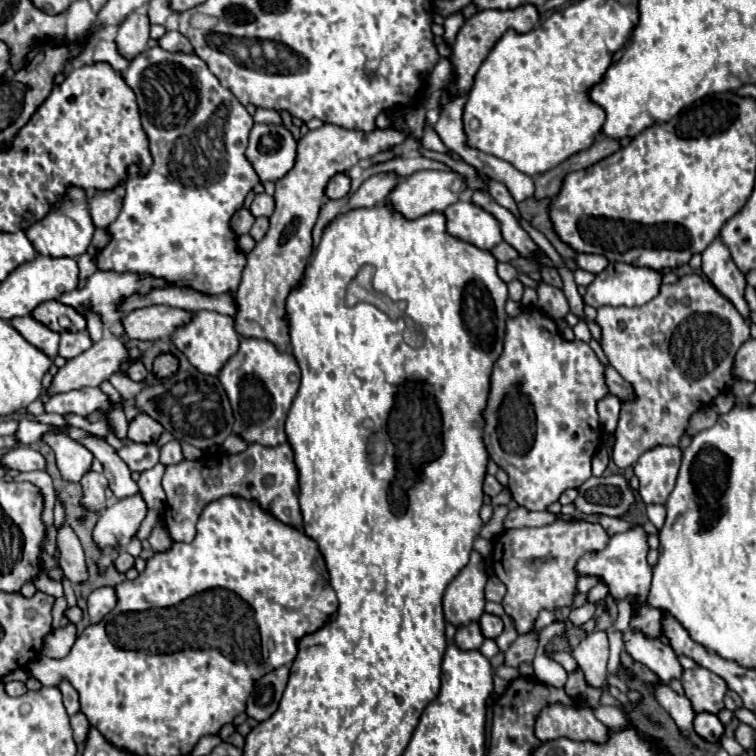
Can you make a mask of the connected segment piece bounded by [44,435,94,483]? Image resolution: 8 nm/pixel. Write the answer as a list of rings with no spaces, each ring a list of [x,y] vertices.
[[[44,435],[44,441],[52,447],[56,455],[56,465],[68,483],[80,483],[80,479],[90,471],[94,455],[86,449],[80,447],[80,443],[68,439],[68,435]]]

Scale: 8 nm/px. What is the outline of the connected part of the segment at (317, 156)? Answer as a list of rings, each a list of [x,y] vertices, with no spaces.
[[[326,123],[320,129],[308,131],[300,141],[298,141],[298,149],[296,149],[296,163],[292,167],[292,171],[288,171],[288,175],[284,175],[278,183],[276,183],[276,211],[270,217],[270,229],[268,233],[256,243],[256,247],[248,253],[248,263],[242,271],[242,281],[240,287],[234,295],[236,301],[236,315],[234,315],[234,327],[236,333],[242,337],[256,337],[256,339],[266,339],[270,341],[280,353],[288,351],[290,345],[290,337],[288,337],[288,325],[284,321],[286,315],[286,297],[290,293],[292,287],[296,287],[300,283],[300,277],[308,265],[308,257],[312,253],[312,227],[316,223],[318,211],[322,207],[322,203],[326,201],[324,197],[324,189],[328,185],[328,181],[336,175],[336,173],[348,173],[360,159],[370,159],[380,151],[388,151],[392,145],[402,143],[408,137],[406,131],[396,131],[396,129],[376,129],[372,133],[364,133],[364,131],[348,131],[344,127]]]

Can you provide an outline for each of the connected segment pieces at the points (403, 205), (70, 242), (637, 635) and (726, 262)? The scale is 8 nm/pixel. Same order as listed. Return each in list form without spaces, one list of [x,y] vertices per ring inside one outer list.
[[[416,171],[410,177],[404,177],[386,197],[396,213],[404,219],[418,219],[432,211],[444,211],[448,205],[458,201],[458,195],[466,189],[466,179],[456,171]]]
[[[70,187],[62,203],[58,203],[42,221],[26,229],[26,237],[30,239],[36,253],[46,257],[72,257],[72,259],[86,253],[92,241],[92,233],[94,233],[94,223],[88,215],[86,193],[80,187]]]
[[[626,631],[624,633],[624,645],[626,651],[646,667],[650,667],[662,681],[672,681],[682,677],[682,665],[678,661],[678,655],[672,651],[670,645],[660,643],[658,639],[648,639],[640,631]]]
[[[714,239],[704,251],[702,251],[702,273],[714,283],[714,287],[732,301],[732,305],[740,311],[740,315],[750,323],[750,307],[744,299],[746,279],[740,275],[740,269],[732,263],[732,257],[728,255],[728,249],[720,239]]]

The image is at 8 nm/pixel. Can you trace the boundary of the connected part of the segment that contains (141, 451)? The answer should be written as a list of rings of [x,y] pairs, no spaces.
[[[124,443],[118,455],[128,463],[130,471],[146,471],[158,463],[160,447],[156,443]]]

